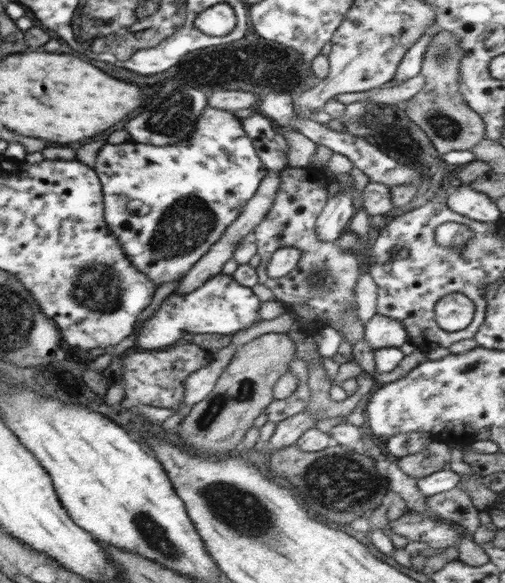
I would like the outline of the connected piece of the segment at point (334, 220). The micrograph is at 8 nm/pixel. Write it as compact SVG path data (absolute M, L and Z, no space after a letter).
M339 183L341 192L333 198L329 198L322 212L316 219L316 233L322 241L335 243L336 239L349 227L351 219L356 213L353 200L349 194L349 188Z

